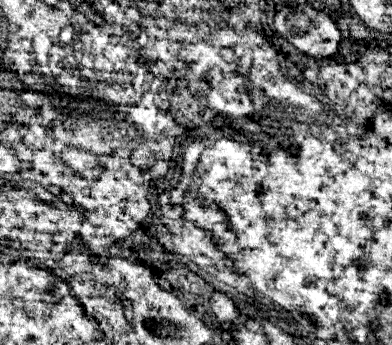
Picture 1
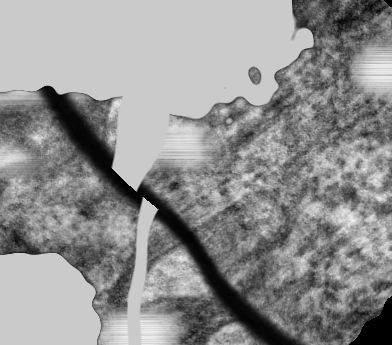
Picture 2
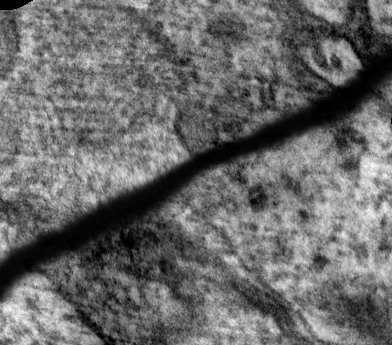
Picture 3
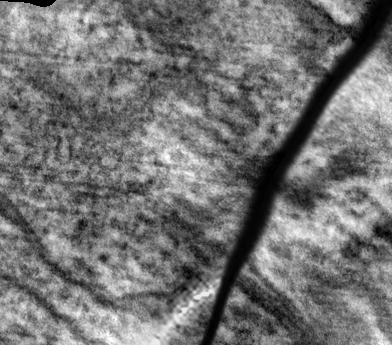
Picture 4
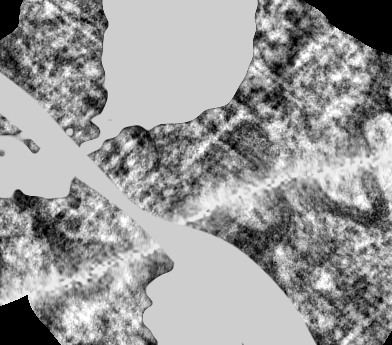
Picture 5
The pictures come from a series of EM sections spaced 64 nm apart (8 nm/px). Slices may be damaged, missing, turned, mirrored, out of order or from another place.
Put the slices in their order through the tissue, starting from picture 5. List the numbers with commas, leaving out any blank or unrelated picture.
5, 2, 4, 3, 1

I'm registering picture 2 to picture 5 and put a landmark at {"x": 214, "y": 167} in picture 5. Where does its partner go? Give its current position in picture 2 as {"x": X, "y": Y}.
{"x": 185, "y": 203}

